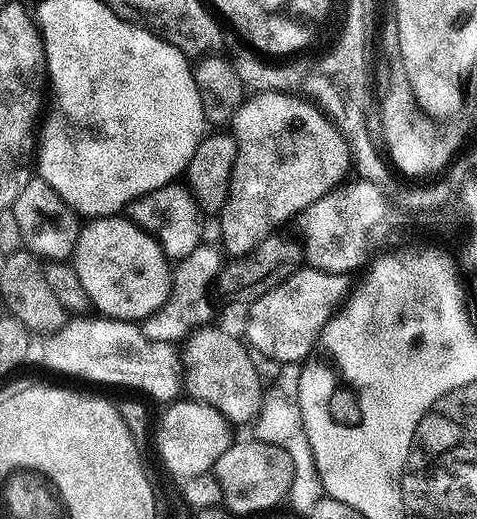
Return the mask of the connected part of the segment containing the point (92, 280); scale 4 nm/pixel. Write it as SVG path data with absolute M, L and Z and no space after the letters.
M119 214L92 217L80 228L80 236L71 257L71 265L82 281L82 289L86 289L86 297L93 308L97 307L101 316L110 319L126 319L143 321L153 315L166 301L172 288L173 264L156 236L149 235L127 217Z

